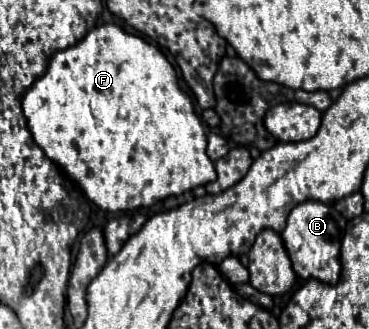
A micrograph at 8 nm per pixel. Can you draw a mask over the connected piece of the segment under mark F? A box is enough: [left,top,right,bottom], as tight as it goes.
[22,24,216,212]

